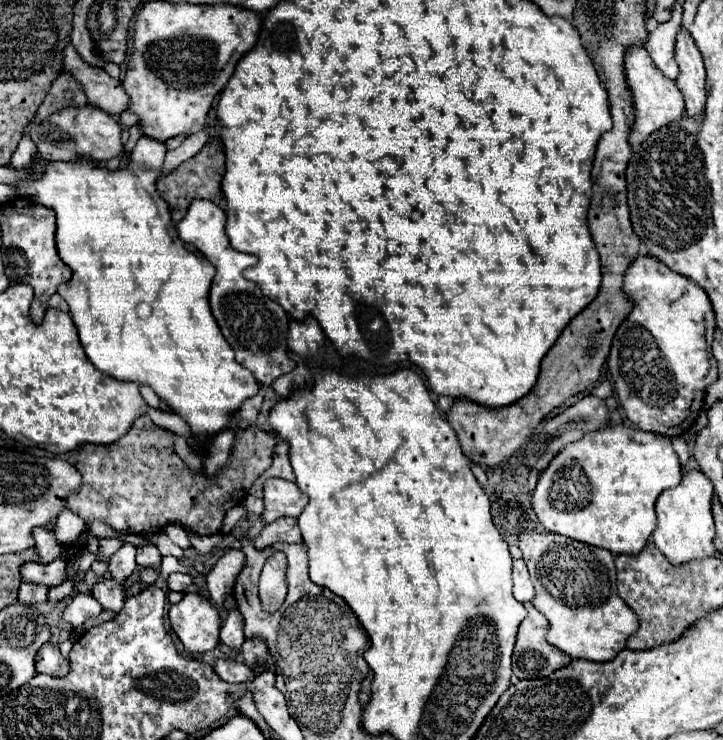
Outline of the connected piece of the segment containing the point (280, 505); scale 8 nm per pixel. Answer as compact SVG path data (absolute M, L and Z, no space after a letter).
M272 478L264 484L262 520L268 524L284 516L298 518L306 508L306 504L308 504L308 496L304 496L294 482Z

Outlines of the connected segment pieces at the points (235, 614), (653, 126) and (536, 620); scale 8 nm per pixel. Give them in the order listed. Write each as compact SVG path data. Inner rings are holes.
M230 608L228 610L228 616L222 624L222 630L220 630L220 640L230 646L230 648L240 648L242 642L244 642L244 634L242 634L242 628L244 628L244 618L240 616L238 608Z
M630 46L626 52L626 80L634 94L634 110L636 110L636 122L630 132L630 144L632 148L638 148L652 132L680 120L684 116L684 96L674 80L666 78L654 64L654 60L648 56L644 46Z
M526 602L524 606L528 610L528 616L522 620L518 630L518 640L512 656L512 670L520 680L544 678L570 664L572 658L548 644L548 618L540 614L532 606L532 602Z

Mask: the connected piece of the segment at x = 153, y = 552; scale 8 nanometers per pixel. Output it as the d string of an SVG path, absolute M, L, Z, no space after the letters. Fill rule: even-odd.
M138 544L138 554L136 554L136 562L138 566L144 568L160 568L162 562L162 554L158 552L158 548L154 544Z

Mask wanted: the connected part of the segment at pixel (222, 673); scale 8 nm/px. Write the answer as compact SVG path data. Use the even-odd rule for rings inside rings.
M218 658L216 664L214 664L214 670L224 682L248 682L248 680L254 680L254 672L246 664L230 660L230 658Z

